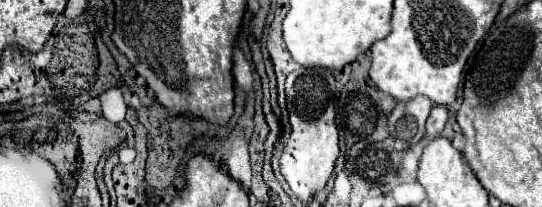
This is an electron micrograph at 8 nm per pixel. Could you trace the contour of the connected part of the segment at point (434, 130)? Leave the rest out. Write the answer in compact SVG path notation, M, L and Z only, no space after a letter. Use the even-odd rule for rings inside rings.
M434 108L432 114L426 120L426 136L428 138L436 138L444 130L446 118L448 118L448 112L444 108Z

